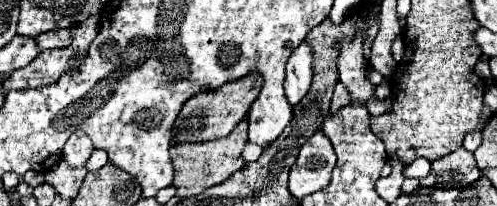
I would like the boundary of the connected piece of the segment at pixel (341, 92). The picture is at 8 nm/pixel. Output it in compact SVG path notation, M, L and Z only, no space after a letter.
M337 83L337 87L335 87L335 95L332 97L330 110L335 113L335 111L338 111L341 107L348 105L350 102L351 98L349 97L347 89L345 89L341 83Z

